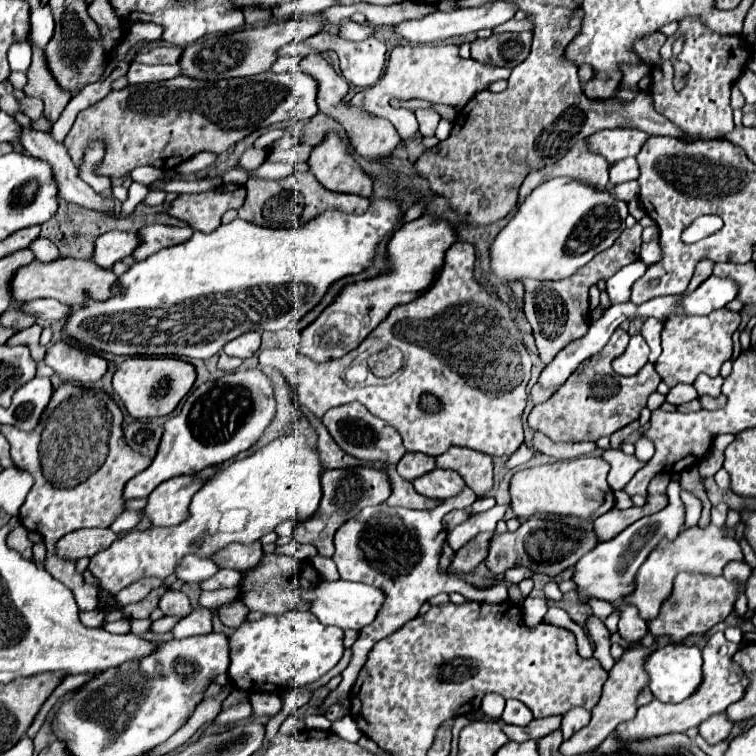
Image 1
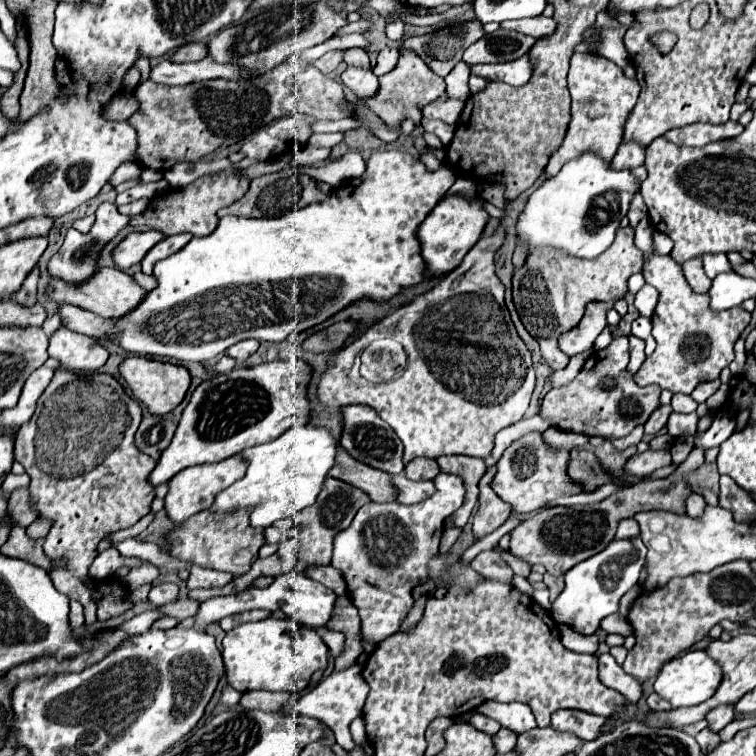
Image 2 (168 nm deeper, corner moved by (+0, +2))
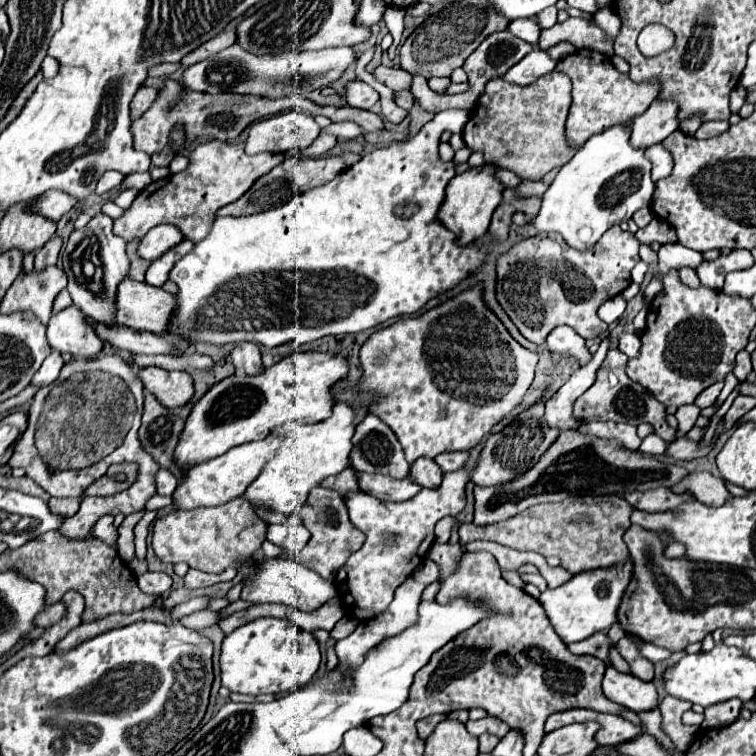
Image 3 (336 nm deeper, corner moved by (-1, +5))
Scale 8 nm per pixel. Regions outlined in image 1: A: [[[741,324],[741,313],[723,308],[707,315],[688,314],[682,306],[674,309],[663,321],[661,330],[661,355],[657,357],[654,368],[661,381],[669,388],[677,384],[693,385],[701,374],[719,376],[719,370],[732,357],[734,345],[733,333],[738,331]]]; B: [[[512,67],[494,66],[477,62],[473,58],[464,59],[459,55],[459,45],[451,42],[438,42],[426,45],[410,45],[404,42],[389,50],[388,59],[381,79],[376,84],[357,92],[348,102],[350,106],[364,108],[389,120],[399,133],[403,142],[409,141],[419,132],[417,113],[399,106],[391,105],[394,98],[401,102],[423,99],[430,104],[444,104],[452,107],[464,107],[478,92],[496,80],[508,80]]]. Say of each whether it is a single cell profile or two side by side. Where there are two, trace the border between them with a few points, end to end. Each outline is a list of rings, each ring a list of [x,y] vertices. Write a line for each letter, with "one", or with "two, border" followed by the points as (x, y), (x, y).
A: one
B: one

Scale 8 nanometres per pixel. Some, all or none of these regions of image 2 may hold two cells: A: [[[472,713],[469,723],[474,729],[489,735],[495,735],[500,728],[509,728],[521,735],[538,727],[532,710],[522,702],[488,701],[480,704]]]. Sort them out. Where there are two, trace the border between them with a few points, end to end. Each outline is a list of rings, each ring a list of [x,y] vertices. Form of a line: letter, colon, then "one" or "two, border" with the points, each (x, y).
A: two, border (475, 709), (494, 719), (502, 727)

